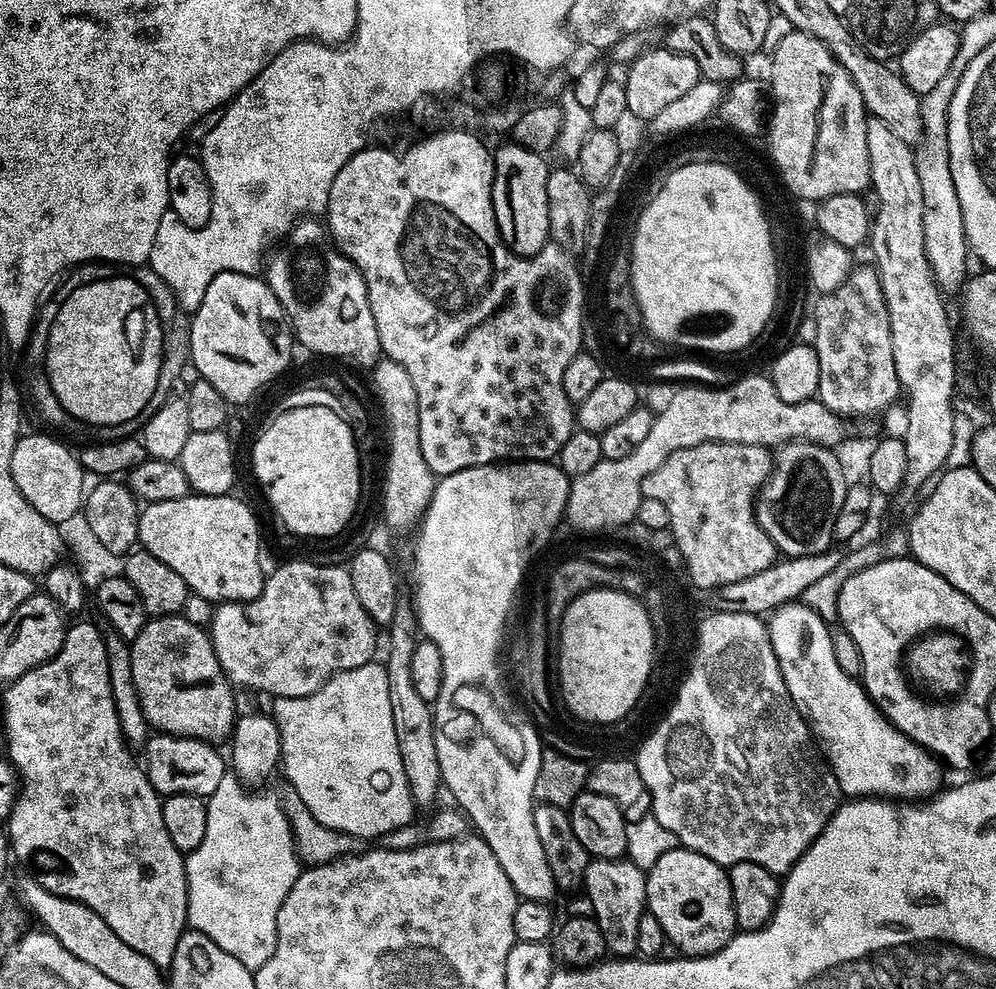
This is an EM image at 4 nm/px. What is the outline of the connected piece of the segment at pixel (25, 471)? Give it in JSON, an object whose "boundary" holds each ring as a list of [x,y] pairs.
{"boundary":[[[21,435],[20,439],[16,441],[14,454],[10,458],[10,470],[14,478],[14,486],[18,486],[22,498],[26,498],[26,502],[30,502],[30,506],[34,506],[34,510],[38,510],[38,514],[42,514],[42,518],[60,526],[63,525],[63,520],[68,520],[75,512],[77,515],[81,511],[86,499],[86,487],[84,488],[86,473],[80,464],[77,453],[71,452],[62,441],[55,440],[52,436]]]}

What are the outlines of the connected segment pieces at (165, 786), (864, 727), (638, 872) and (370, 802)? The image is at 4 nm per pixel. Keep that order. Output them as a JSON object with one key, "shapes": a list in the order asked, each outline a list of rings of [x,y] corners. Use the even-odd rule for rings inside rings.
{"shapes":[[[[163,734],[149,735],[147,742],[142,745],[142,767],[148,773],[150,786],[160,793],[161,797],[173,796],[174,794],[194,794],[195,796],[207,797],[214,794],[214,789],[222,782],[226,775],[226,760],[220,757],[220,752],[215,743],[199,740],[198,738],[186,738],[185,736],[166,736]]],[[[793,602],[790,604],[783,604],[778,609],[775,609],[767,617],[768,637],[774,646],[774,654],[778,658],[778,666],[782,670],[782,678],[786,682],[786,690],[790,694],[790,698],[796,703],[796,709],[804,715],[804,719],[808,721],[808,726],[812,730],[813,737],[819,741],[818,747],[828,762],[829,768],[836,776],[836,781],[840,787],[841,793],[848,798],[883,798],[893,802],[923,802],[936,795],[941,791],[942,785],[945,783],[944,772],[941,761],[937,760],[931,752],[927,752],[920,744],[913,742],[906,734],[902,734],[891,722],[886,719],[884,713],[880,711],[878,705],[866,694],[864,685],[860,683],[859,679],[850,674],[846,674],[842,670],[842,666],[838,666],[838,658],[834,658],[834,642],[832,641],[832,633],[830,631],[830,624],[823,620],[810,606],[803,602]]],[[[592,858],[586,866],[583,891],[588,891],[588,904],[591,915],[606,938],[608,952],[616,958],[632,958],[637,955],[638,921],[644,917],[648,899],[646,898],[645,869],[634,866],[627,858],[619,860],[598,860]]],[[[369,662],[358,666],[354,670],[345,672],[336,672],[333,676],[321,686],[314,694],[303,696],[302,698],[282,698],[275,697],[271,701],[272,709],[270,715],[272,721],[278,726],[280,731],[280,764],[287,787],[297,792],[303,802],[306,804],[314,818],[322,824],[329,827],[330,830],[344,831],[346,834],[356,835],[365,842],[375,841],[380,836],[398,830],[399,827],[413,823],[412,815],[418,812],[418,806],[413,802],[410,794],[410,786],[406,782],[406,770],[402,770],[402,754],[398,754],[398,738],[394,738],[394,718],[390,718],[390,682],[388,681],[388,670],[383,663]]]]}

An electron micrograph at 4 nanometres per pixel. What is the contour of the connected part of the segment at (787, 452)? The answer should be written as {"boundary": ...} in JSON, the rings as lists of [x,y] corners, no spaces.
{"boundary":[[[791,440],[775,449],[772,473],[760,487],[756,498],[756,520],[785,557],[813,556],[833,547],[834,518],[838,518],[838,510],[842,510],[842,498],[846,498],[846,490],[850,487],[850,480],[844,477],[844,468],[836,454],[831,448],[823,448],[821,444],[811,444],[805,440]]]}

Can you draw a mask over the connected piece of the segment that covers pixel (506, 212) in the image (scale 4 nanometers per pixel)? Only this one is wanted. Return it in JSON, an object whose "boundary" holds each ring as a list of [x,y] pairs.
{"boundary":[[[507,142],[494,152],[494,182],[492,201],[494,218],[509,252],[516,256],[533,256],[544,249],[550,240],[550,218],[546,198],[546,178],[550,171],[541,153]]]}

